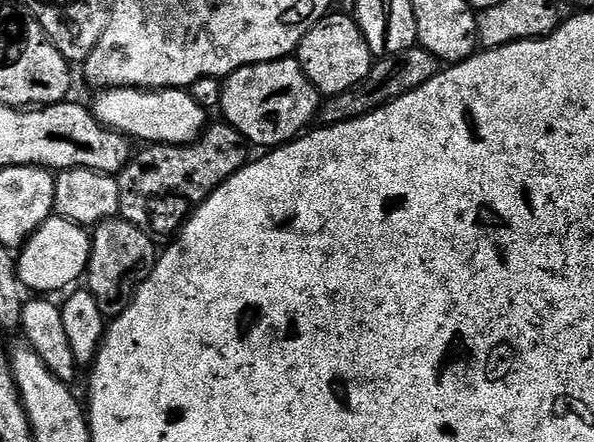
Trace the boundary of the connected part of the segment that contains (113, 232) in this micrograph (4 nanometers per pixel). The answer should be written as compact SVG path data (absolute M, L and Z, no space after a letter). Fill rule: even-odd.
M116 218L98 225L91 232L91 257L85 273L85 288L101 306L104 318L119 316L131 304L140 286L151 277L157 259L156 241L128 220Z

